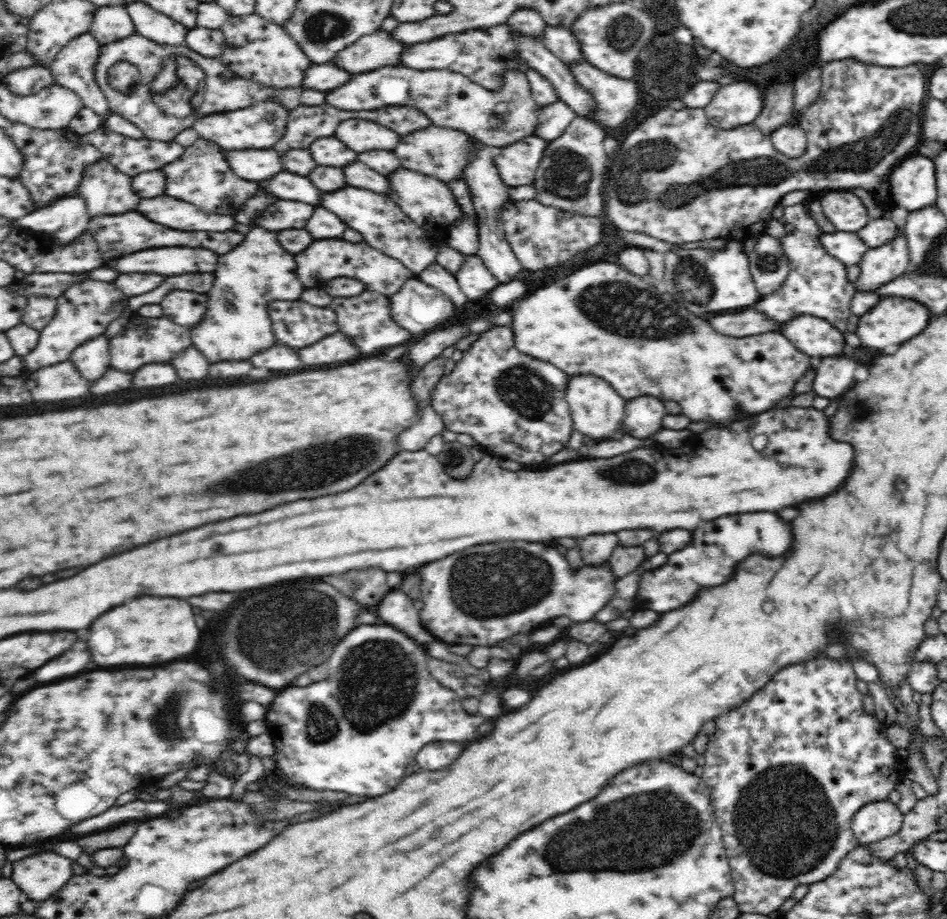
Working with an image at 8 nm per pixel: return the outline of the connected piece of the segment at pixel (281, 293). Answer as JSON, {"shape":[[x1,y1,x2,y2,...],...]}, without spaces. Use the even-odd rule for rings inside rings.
{"shape":[[252,228,250,236,232,252,220,256,218,264,220,266,214,272,216,280,212,292,208,294,208,310,202,318,204,322,198,322,198,326,190,330,192,344,208,358,208,362,248,360,250,356,276,344,270,324,272,320,266,310,268,304,272,300,300,300,304,286,296,276,294,256,276,242,274,232,262,228]]}

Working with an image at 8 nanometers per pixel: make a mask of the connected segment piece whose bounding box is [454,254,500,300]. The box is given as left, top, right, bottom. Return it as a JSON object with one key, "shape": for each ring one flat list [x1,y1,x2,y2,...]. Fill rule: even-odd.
{"shape":[[477,254,466,256,460,270,454,276,460,285,460,290,472,300,488,294,492,288,500,284]]}

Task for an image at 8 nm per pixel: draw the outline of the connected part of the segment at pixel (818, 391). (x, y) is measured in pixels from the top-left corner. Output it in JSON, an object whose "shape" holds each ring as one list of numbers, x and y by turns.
{"shape":[[850,356,824,358,815,368,814,392,817,396,830,400,844,394,854,384,854,372,858,364]]}

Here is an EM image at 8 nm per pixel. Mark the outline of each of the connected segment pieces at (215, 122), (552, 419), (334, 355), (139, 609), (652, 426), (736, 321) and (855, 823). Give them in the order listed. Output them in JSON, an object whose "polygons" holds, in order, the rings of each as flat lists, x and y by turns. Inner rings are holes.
{"polygons":[[[268,100,268,102,256,102,250,108,232,110,224,114,208,114,200,116,194,121,194,130,218,146,226,150,244,150,250,148,272,148,274,142,278,142,286,132,289,112,279,102]],[[500,326,500,328,492,328,488,332,482,332,482,336,468,350,463,352,462,359,455,364,452,372,442,376,436,383,434,390,431,392,432,400,430,405,442,417,442,422,446,429,452,430,452,432,470,434,477,444,494,456,500,454,500,456,508,456,510,460,516,460,520,464,532,464,532,462,548,460,552,454,560,452,566,446,566,442,570,440,570,434,574,430,574,421,572,421,572,415,570,414,571,408,565,400,566,384,568,384,568,376,562,370,558,370,556,366,552,366,548,362,542,362,542,360,536,360,536,358,530,358,530,356,518,352,514,348,514,334,512,334,512,330,506,328,506,326]],[[342,332,326,336,320,342,298,350,298,354,300,360,308,366,324,366,324,364,330,366,330,364,356,360,358,356,362,356,360,350,354,346,354,342,346,338]],[[142,596,128,604,116,606,114,610,96,618,90,626,88,648,92,660,108,668,130,668,130,666,156,666,170,660,178,660,196,650,200,630,194,620,192,606,182,598,156,598]],[[644,395,627,401,622,426,634,438,650,438,662,429,666,414,665,402,656,396]],[[754,308,708,318,711,327,718,334,736,338,759,335,770,331,780,332,781,330,780,324,766,319]],[[889,800,870,802,854,814,851,829,862,845,880,842,901,829,903,816,896,804]]]}

